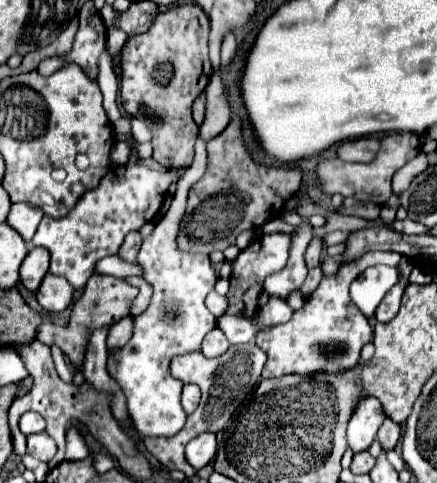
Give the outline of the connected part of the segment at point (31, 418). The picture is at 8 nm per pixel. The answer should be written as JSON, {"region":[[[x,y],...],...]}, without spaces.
{"region":[[[27,412],[19,420],[19,428],[21,428],[21,432],[25,436],[37,434],[37,432],[43,432],[45,430],[45,420],[39,414],[35,414],[35,412]]]}

